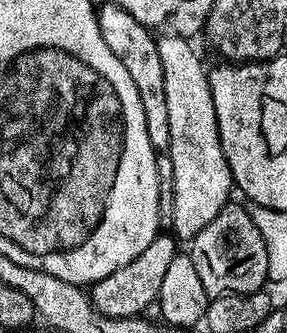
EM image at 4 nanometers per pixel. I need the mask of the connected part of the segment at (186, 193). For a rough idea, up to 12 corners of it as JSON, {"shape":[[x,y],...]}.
{"shape":[[158,37],[171,219],[194,240],[232,199],[209,72]]}

